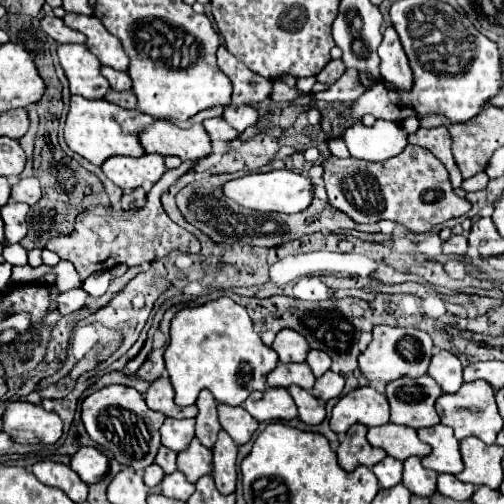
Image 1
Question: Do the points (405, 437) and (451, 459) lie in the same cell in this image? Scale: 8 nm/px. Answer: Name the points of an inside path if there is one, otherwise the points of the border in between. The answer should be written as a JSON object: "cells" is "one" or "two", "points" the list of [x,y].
{"cells":"two","points":[[416,429],[419,440],[421,440],[421,442],[425,442],[426,445],[430,446],[430,454],[421,459]]}

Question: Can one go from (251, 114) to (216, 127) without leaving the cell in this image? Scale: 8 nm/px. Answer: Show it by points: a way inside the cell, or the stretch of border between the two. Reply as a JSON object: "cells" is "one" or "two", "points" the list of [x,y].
{"cells":"two","points":[[222,116],[231,126],[233,126],[233,128],[235,128],[235,130],[238,130],[240,133]]}

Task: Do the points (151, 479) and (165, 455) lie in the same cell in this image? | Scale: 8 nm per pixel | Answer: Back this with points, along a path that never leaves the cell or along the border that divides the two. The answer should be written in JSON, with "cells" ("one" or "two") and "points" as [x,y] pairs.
{"cells":"two","points":[[154,463],[158,464],[163,469],[163,472],[165,472],[166,475]]}

